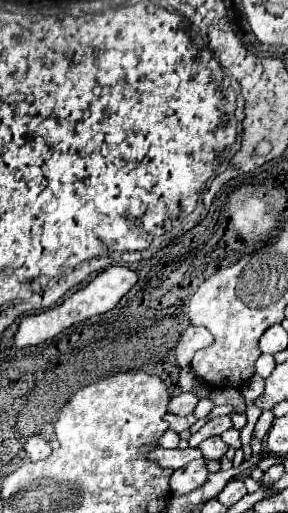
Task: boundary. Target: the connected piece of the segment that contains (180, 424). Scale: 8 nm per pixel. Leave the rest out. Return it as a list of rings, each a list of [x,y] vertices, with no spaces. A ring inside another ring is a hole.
[[[170,414],[170,428],[172,430],[176,430],[176,432],[182,432],[182,430],[188,430],[194,422],[196,422],[196,418],[194,416],[184,416],[184,418],[180,418],[180,416],[174,416],[174,414]]]

